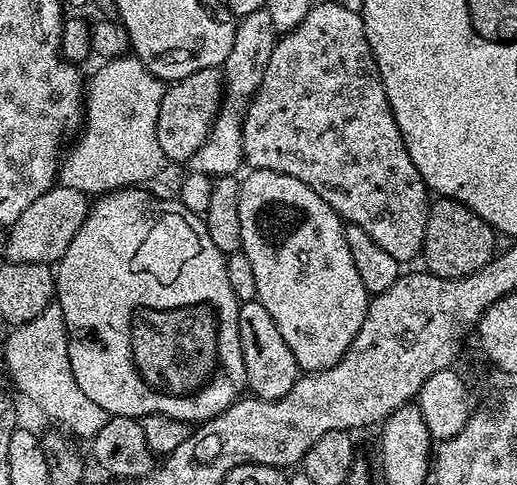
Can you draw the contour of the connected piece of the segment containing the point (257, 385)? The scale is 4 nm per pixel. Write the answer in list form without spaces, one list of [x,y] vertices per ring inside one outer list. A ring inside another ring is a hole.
[[[243,301],[238,304],[239,311],[239,343],[243,349],[243,367],[245,383],[252,396],[264,401],[278,401],[295,387],[299,370],[295,363],[295,355],[291,355],[291,347],[283,343],[283,335],[279,335],[279,327],[275,327],[275,319],[267,312],[263,303]]]

